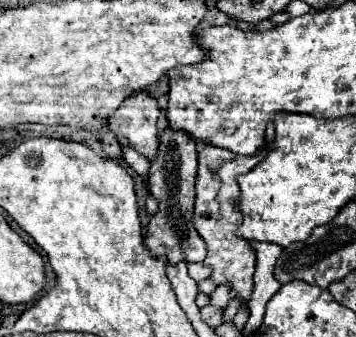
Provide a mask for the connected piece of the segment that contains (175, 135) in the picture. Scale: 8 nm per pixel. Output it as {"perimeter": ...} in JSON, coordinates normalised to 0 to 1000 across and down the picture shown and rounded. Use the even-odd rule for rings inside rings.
{"perimeter":[[[466,383],[449,418],[449,442],[438,478],[421,484],[416,513],[416,555],[421,573],[444,591],[449,614],[438,638],[416,662],[416,691],[404,721],[433,721],[433,757],[461,757],[472,780],[500,774],[573,774],[579,727],[573,709],[551,691],[539,668],[539,626],[545,626],[545,543],[551,543],[551,424],[528,412],[522,395]]]}

